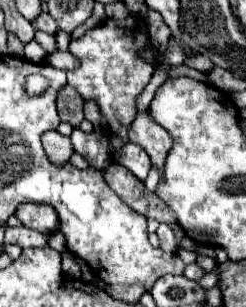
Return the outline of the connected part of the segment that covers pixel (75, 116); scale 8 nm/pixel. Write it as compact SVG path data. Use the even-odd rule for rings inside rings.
M57 99L57 111L59 111L61 121L69 123L71 127L79 127L81 121L85 119L83 105L85 105L83 99L69 99L69 103L59 103L59 99Z

